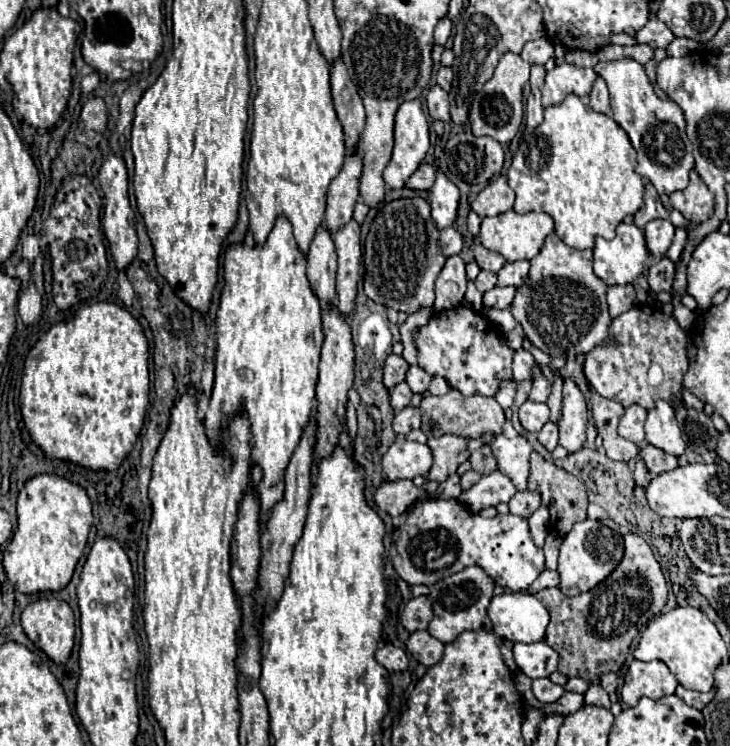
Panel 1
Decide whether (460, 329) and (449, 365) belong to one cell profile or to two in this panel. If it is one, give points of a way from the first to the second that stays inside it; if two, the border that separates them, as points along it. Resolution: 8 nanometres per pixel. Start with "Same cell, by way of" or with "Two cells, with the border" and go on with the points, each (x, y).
Same cell, by way of (452, 367)

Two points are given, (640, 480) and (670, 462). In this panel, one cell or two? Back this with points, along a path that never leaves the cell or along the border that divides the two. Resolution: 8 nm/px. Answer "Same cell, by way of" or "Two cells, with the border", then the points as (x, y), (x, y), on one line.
Two cells, with the border (639, 457), (643, 459), (643, 462), (645, 463), (647, 470), (649, 470), (650, 475)

